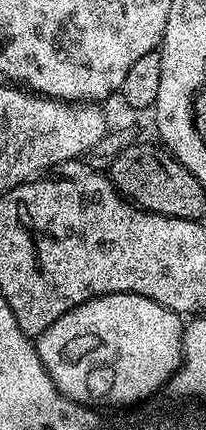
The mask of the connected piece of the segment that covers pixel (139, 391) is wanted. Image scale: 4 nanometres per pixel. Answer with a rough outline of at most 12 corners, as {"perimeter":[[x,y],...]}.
{"perimeter":[[93,298],[34,341],[57,390],[135,404],[183,358],[180,313]]}

